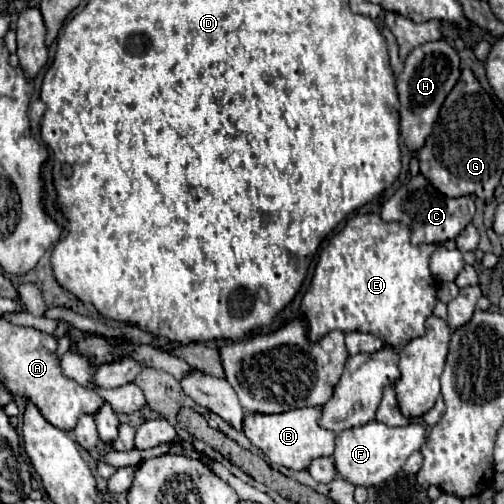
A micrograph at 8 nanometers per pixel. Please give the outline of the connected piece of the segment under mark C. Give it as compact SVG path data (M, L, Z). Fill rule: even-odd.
M416 176L408 186L396 190L396 194L382 206L382 220L402 222L412 230L412 242L444 242L454 240L474 218L474 196L448 198L434 190L424 176Z

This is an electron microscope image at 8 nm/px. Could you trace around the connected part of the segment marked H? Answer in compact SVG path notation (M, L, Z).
M446 40L424 42L410 52L410 56L404 62L404 70L396 80L396 90L400 98L400 132L404 134L404 142L410 150L420 150L426 136L432 132L444 98L454 88L458 78L460 58Z

